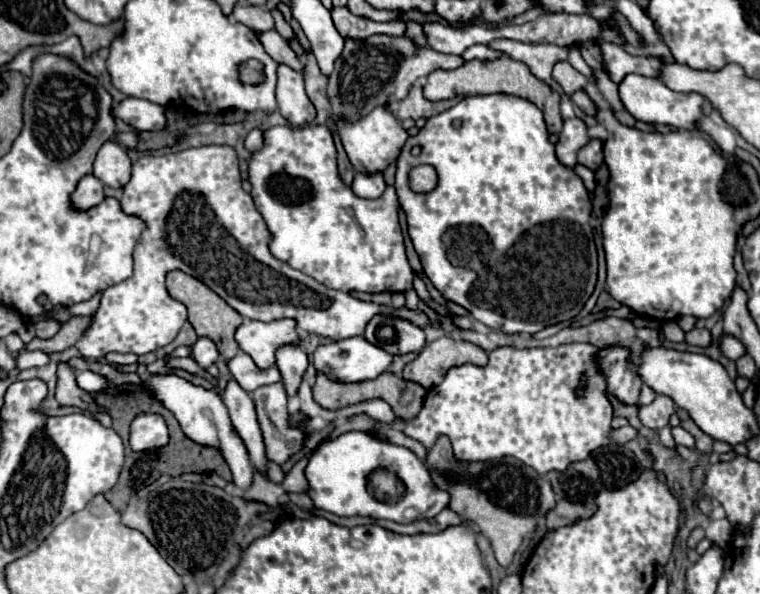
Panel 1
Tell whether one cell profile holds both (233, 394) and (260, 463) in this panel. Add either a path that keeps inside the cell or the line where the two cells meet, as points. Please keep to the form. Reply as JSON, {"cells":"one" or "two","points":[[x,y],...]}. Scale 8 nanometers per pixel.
{"cells":"one","points":[[246,404]]}

